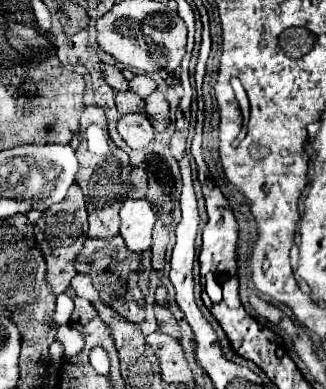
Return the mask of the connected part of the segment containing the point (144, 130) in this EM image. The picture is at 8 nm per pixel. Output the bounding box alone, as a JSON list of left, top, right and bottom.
[117,115,155,149]

